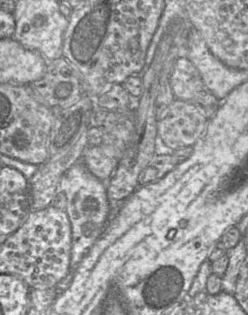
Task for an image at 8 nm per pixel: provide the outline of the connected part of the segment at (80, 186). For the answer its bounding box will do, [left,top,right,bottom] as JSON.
[59,160,111,270]

